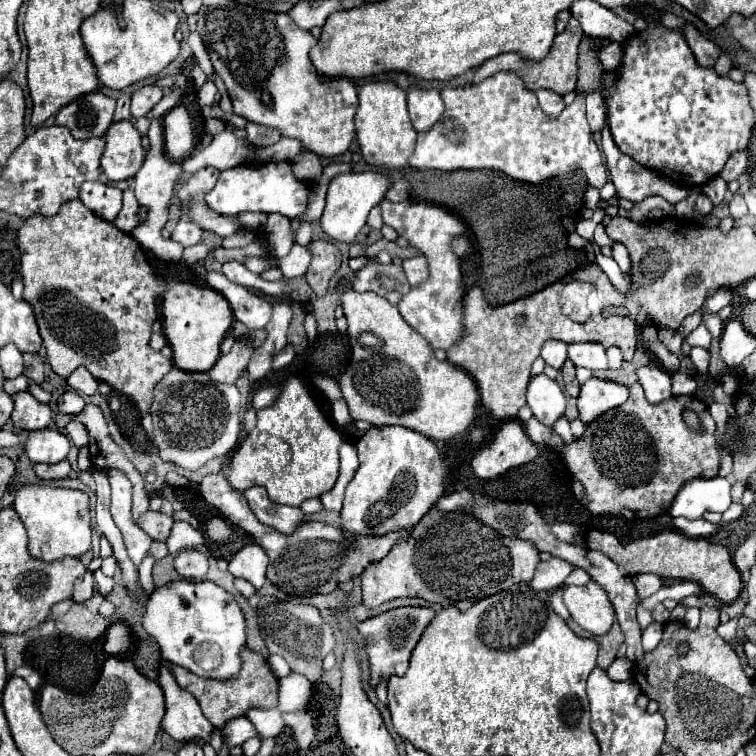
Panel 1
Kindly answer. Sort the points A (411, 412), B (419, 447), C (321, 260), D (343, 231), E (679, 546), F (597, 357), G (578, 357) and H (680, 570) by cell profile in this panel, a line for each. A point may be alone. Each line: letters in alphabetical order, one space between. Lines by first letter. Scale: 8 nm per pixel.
A
B
C
D
E H
F G

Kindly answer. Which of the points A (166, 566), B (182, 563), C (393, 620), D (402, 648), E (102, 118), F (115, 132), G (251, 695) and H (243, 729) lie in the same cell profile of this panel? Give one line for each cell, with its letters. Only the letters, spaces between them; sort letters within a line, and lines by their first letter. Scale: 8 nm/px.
A
B
C D
E
F
G
H

